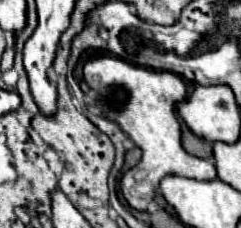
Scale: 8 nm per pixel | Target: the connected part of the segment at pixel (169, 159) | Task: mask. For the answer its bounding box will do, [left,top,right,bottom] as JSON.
[84,54,216,212]

